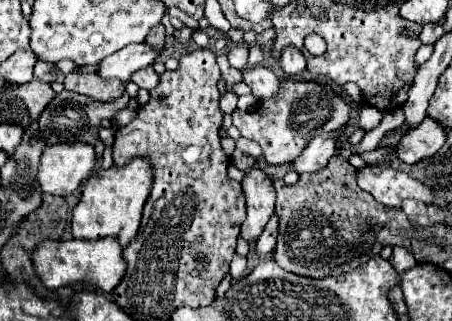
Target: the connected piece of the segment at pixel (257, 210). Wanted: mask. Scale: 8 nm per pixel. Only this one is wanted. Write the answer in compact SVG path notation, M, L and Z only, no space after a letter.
M250 169L242 179L248 217L242 223L242 237L254 241L260 237L268 217L275 211L276 193L272 179L262 169Z

